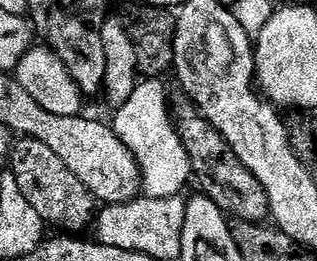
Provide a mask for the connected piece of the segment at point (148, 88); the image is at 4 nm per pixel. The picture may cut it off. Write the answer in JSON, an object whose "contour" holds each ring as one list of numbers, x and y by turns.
{"contour":[[162,80,139,81,138,87,132,92,132,96,128,96,128,104,117,107,115,114,118,115,112,119,116,136,130,149,132,156,136,156,136,160,140,164,142,189,145,197,168,197,181,194,187,189,185,187,186,181,191,181,192,178,188,152,180,140,178,129,174,126,172,110,168,105,168,98,166,102,166,86,164,83,165,81]]}

